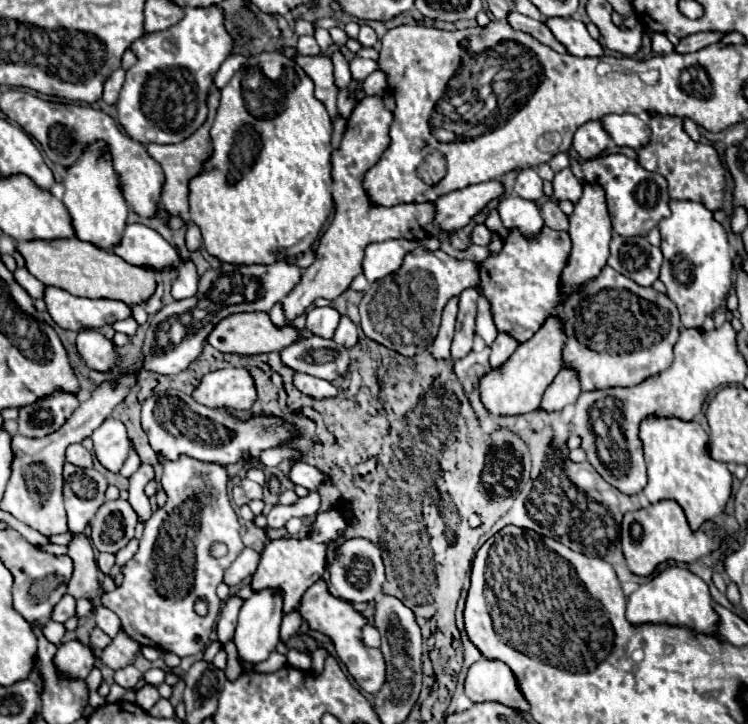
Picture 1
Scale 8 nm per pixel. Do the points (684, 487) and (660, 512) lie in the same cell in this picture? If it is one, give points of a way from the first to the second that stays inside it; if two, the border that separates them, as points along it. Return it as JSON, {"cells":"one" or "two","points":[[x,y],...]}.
{"cells":"two","points":[[647,503],[655,504],[662,500],[676,501],[685,512],[685,517],[691,531],[698,531],[701,525],[707,521],[717,521]]}

